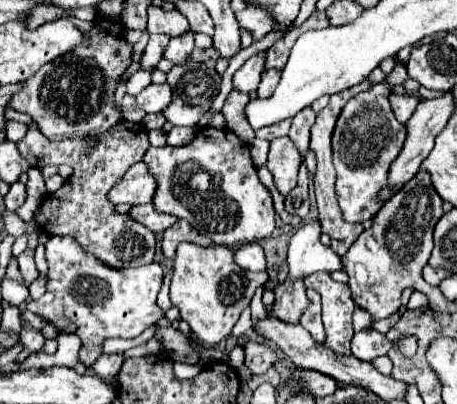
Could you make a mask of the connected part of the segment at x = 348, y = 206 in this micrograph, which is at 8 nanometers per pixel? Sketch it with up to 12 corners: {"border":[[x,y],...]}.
{"border":[[398,62],[344,106],[332,136],[348,222],[380,210],[406,126],[390,108]]}

